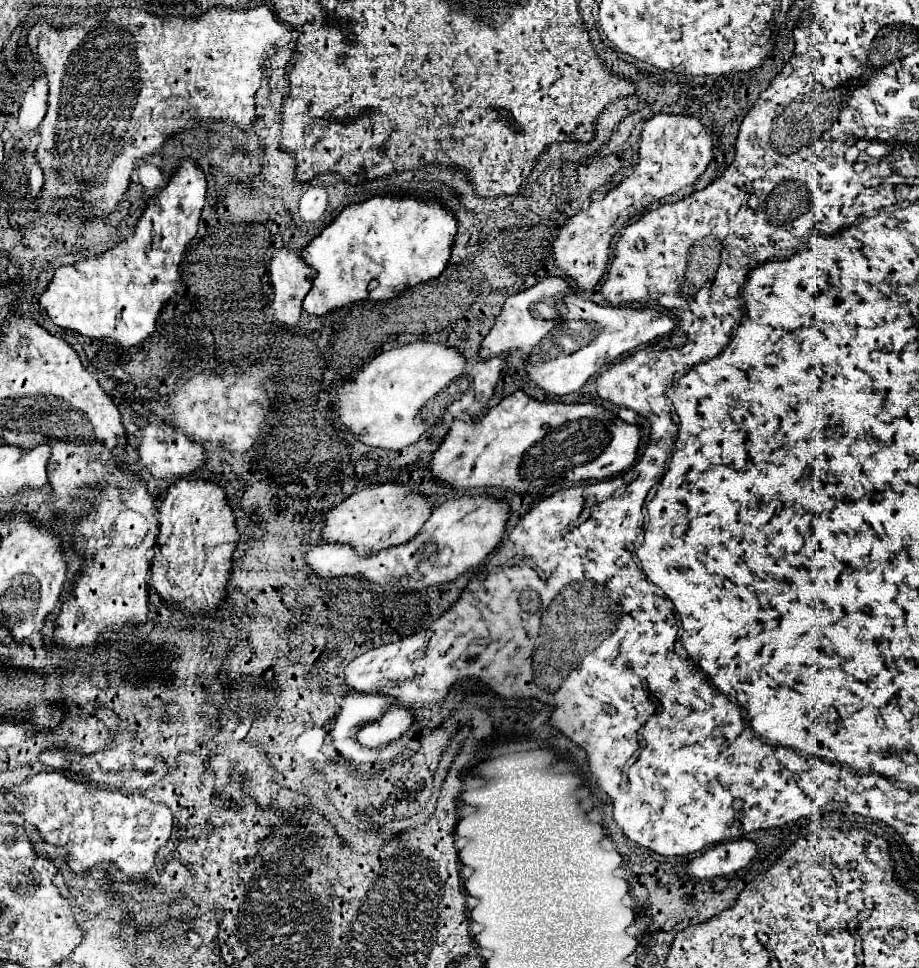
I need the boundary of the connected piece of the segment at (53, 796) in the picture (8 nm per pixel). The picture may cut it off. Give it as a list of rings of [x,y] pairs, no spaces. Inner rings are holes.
[[[39,773],[13,789],[21,803],[17,811],[33,823],[45,841],[67,847],[67,863],[75,873],[87,873],[93,865],[111,863],[129,877],[147,873],[157,859],[157,851],[171,837],[173,815],[165,805],[151,803],[139,793],[95,789],[73,783],[61,773]]]

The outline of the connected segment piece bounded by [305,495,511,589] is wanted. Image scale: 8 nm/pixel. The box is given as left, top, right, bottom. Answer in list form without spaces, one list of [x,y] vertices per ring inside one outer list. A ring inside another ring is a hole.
[[[463,495],[435,507],[431,517],[411,541],[387,547],[387,551],[379,551],[379,555],[367,555],[367,559],[359,559],[351,547],[343,547],[339,543],[321,543],[313,547],[305,559],[319,577],[361,575],[379,585],[399,585],[409,589],[431,587],[453,581],[471,567],[479,565],[503,541],[509,517],[511,509],[505,499],[497,499],[493,495]]]

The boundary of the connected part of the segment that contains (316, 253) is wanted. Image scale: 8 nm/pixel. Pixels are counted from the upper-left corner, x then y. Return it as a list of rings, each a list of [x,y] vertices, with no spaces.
[[[375,195],[367,201],[351,203],[301,253],[305,263],[317,269],[313,287],[303,301],[303,311],[319,315],[333,311],[335,307],[349,305],[351,301],[389,299],[407,287],[439,277],[449,261],[455,235],[457,217],[441,203],[439,197],[413,201],[413,195]]]

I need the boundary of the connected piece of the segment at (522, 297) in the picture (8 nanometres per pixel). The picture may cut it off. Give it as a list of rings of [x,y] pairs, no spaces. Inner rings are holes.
[[[545,277],[533,287],[505,301],[501,315],[495,319],[493,329],[489,331],[489,335],[481,345],[481,357],[489,359],[489,357],[507,355],[507,353],[509,355],[517,353],[523,357],[525,369],[539,389],[553,395],[567,395],[581,389],[589,381],[589,377],[601,373],[605,367],[615,363],[623,353],[629,353],[641,345],[647,345],[653,339],[671,333],[675,327],[677,327],[677,319],[673,319],[665,311],[597,305],[593,301],[583,301],[583,297],[571,289],[567,277]]]

